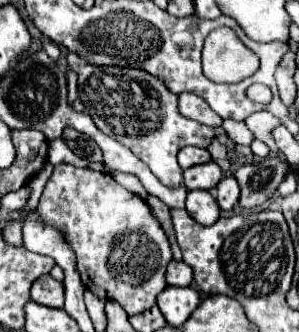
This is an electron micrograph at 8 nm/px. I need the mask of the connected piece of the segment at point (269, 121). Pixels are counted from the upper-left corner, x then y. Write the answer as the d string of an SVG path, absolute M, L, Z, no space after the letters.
M261 110L261 112L251 114L251 116L245 120L245 124L247 124L247 128L253 132L253 136L255 136L257 140L261 140L261 142L267 144L271 152L279 153L275 140L273 140L273 130L275 130L277 126L281 126L283 122L279 122L275 116L271 116L269 110Z

